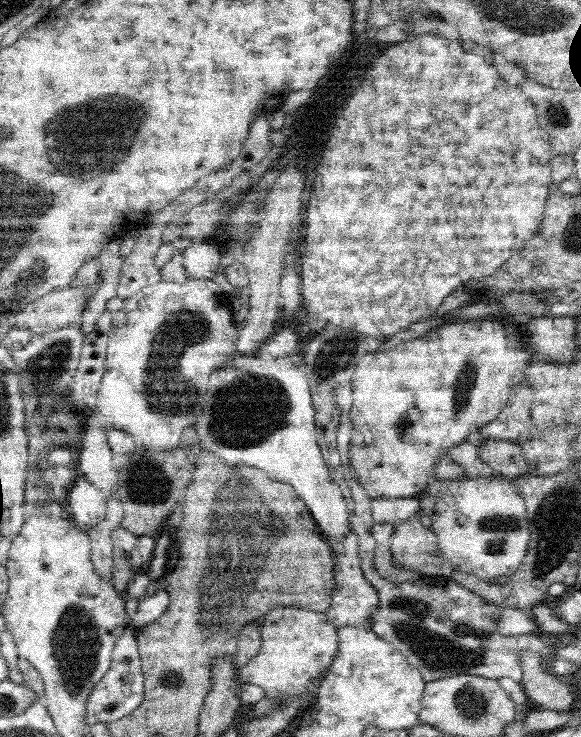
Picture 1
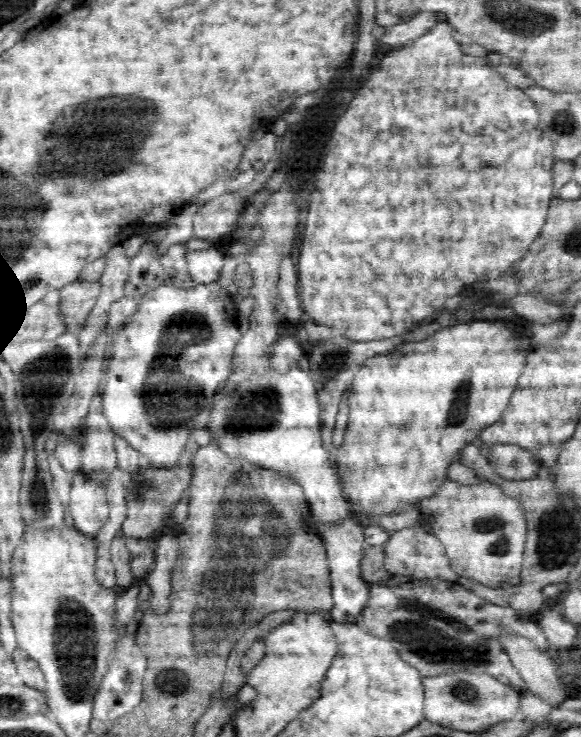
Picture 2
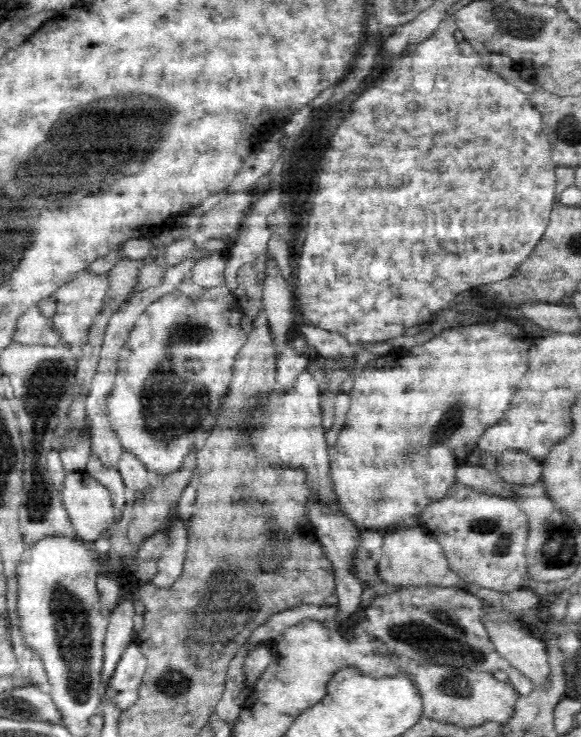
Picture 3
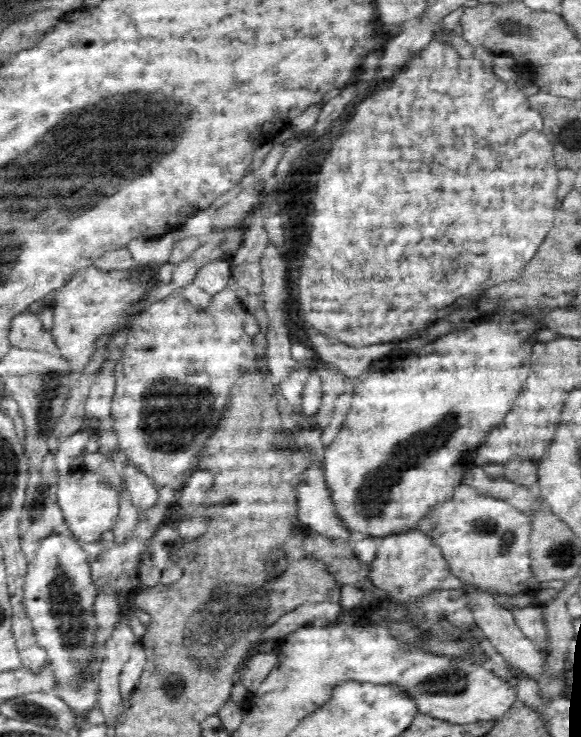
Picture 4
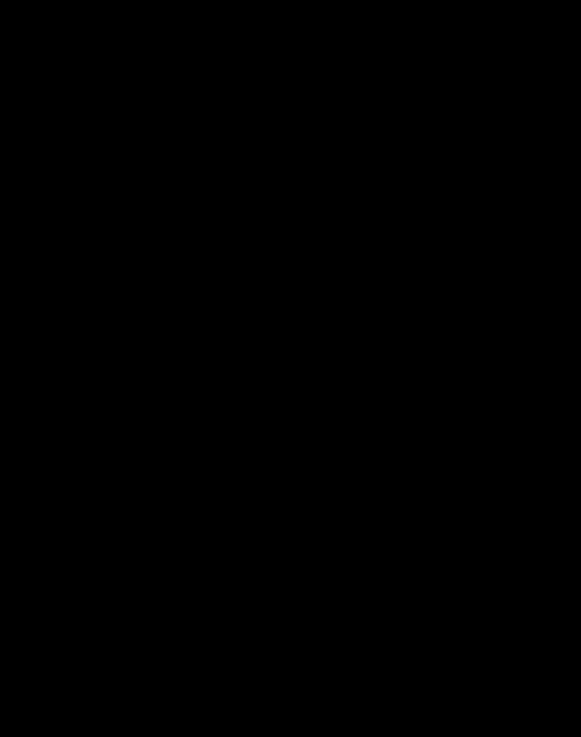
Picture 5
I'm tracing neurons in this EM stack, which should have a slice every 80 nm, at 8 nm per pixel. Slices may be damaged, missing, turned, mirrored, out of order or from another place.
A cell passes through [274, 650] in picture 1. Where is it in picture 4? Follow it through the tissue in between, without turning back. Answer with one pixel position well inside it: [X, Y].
[311, 660]

